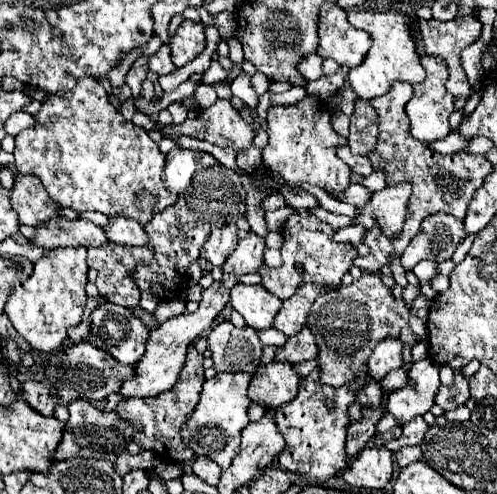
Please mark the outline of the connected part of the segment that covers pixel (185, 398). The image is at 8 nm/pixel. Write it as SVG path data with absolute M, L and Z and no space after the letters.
M192 345L186 355L186 363L182 367L182 373L176 381L176 385L156 397L140 397L140 399L124 399L118 403L116 413L120 417L130 419L132 423L138 423L142 427L142 433L134 435L132 439L142 445L144 449L154 451L162 459L170 461L188 461L194 457L194 451L182 441L182 425L190 419L190 413L194 413L202 385L204 385L204 367L202 367L204 355Z

